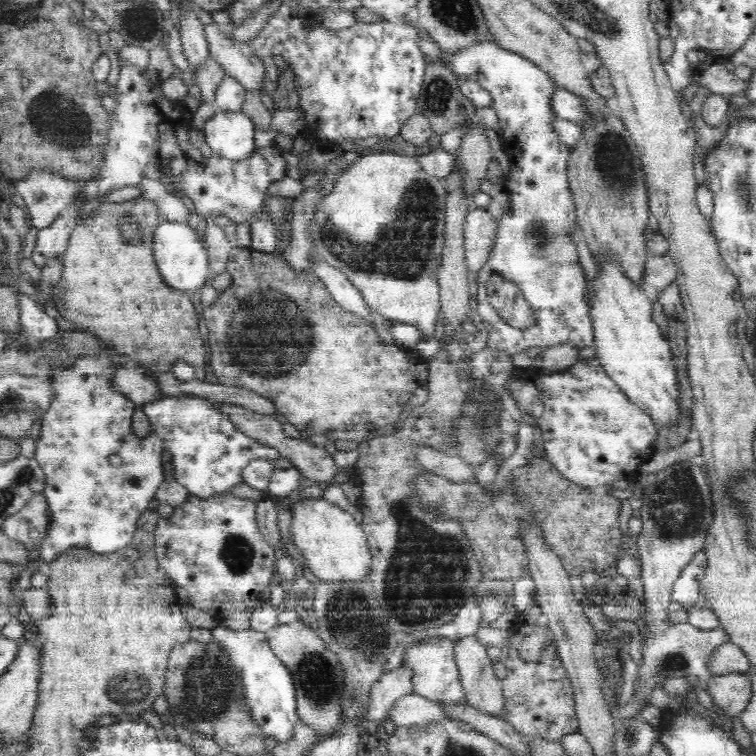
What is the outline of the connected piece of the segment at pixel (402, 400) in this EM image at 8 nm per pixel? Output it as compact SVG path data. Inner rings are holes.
M252 248L234 249L227 266L233 275L232 284L221 291L214 304L203 308L211 348L211 378L226 386L257 392L270 401L275 410L287 416L290 424L294 424L304 437L349 431L360 422L372 422L375 428L394 424L416 388L427 384L429 359L421 356L414 346L384 342L372 322L354 311L344 310L331 298L327 286L312 270L296 270L279 251L263 253Z

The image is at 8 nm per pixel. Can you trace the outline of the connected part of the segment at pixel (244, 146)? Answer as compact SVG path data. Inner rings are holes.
M217 110L202 134L212 151L233 161L250 158L256 150L256 127L243 111Z

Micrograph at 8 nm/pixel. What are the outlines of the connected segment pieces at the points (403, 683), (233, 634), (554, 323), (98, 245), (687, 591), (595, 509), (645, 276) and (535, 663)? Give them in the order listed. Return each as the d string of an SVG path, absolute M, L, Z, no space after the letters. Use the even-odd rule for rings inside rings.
M404 662L382 674L380 680L372 687L367 720L385 723L386 712L392 706L392 702L400 696L415 692L413 676L413 668Z
M222 623L212 627L211 633L213 638L224 643L224 647L228 647L228 651L235 656L236 665L242 670L243 681L246 682L247 702L250 702L251 713L262 725L264 734L277 741L293 736L292 728L299 718L295 677L284 665L284 660L272 650L267 633L252 626L234 630Z
M494 40L476 42L456 51L442 51L444 66L448 68L458 79L474 81L494 95L494 111L499 118L498 136L502 138L504 152L509 157L511 174L509 181L505 183L510 198L510 211L504 214L499 222L499 233L496 235L495 245L489 254L488 261L477 272L477 300L480 320L488 330L487 346L504 350L511 356L524 351L531 346L550 346L571 342L580 347L593 346L592 323L590 323L589 310L586 310L584 297L581 296L581 283L584 275L580 272L578 263L578 251L571 240L571 230L577 222L577 212L573 193L567 180L568 146L560 142L560 139L550 131L550 120L554 114L549 106L549 96L553 87L548 76L529 62L520 54L508 51ZM501 270L510 280L515 280L522 289L527 301L532 305L534 324L530 328L516 328L509 325L504 318L492 308L488 293L486 292L486 280L490 272Z
M142 197L131 198L124 202L101 202L99 206L87 216L73 231L68 243L68 246L63 255L63 270L58 280L52 285L51 300L55 303L58 313L69 319L70 322L75 322L81 329L88 328L90 334L96 332L108 340L114 342L118 352L124 352L128 356L134 356L134 360L138 362L141 369L148 373L166 373L170 370L175 362L184 361L190 363L193 367L206 366L206 350L204 349L204 340L200 333L200 316L196 312L197 299L193 293L187 290L180 290L179 287L172 286L164 278L160 272L159 266L156 264L153 253L153 230L156 228L156 222L162 216L158 214L158 209L154 208L152 203L142 199Z
M706 550L697 551L685 564L677 580L673 584L672 598L675 601L692 605L698 598L701 580L708 566Z
M535 458L531 463L512 470L515 482L519 483L519 490L523 491L523 498L536 508L540 514L540 523L544 524L544 533L552 549L560 556L565 572L571 576L580 577L586 572L601 574L604 570L614 565L616 555L622 547L623 534L619 528L619 512L621 501L610 492L586 489L570 482L561 475L546 458Z
M653 255L648 257L644 264L644 272L642 272L639 284L653 286L656 290L661 291L674 283L677 276L678 271L670 255Z
M516 616L511 626L506 628L506 636L508 638L501 655L501 662L507 668L501 679L505 690L503 717L522 734L535 735L551 743L559 742L565 734L578 731L574 681L563 665L547 620L542 618L534 624Z

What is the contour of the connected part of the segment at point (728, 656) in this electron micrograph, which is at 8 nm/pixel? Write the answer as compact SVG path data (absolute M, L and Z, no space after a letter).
M730 640L718 643L704 664L712 675L728 674L728 672L744 673L750 668L750 662L742 648Z

